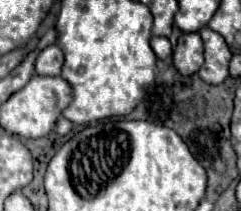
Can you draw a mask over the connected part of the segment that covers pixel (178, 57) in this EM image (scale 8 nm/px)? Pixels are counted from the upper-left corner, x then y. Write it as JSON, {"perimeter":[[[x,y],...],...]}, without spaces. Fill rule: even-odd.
{"perimeter":[[[181,33],[173,49],[173,63],[181,75],[193,75],[203,65],[203,41],[199,33]]]}

